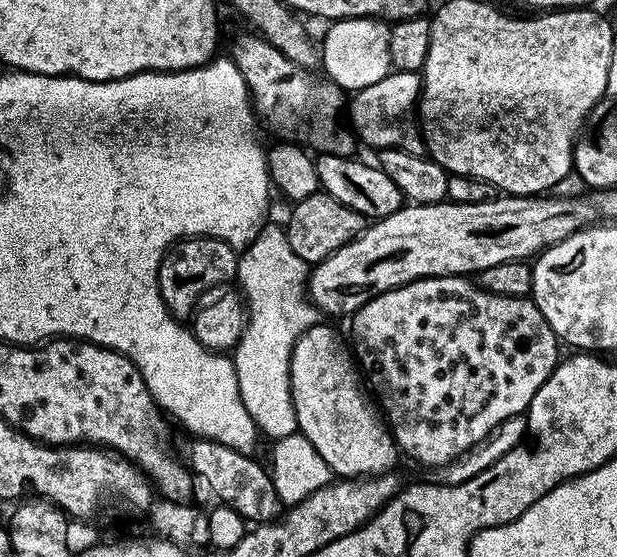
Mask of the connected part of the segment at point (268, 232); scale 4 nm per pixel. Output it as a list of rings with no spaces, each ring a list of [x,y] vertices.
[[[274,221],[264,223],[258,237],[242,248],[237,283],[243,286],[241,295],[245,300],[245,326],[233,348],[237,385],[241,389],[241,401],[245,409],[249,409],[249,417],[253,417],[258,434],[268,435],[269,440],[276,441],[299,431],[295,403],[291,400],[291,354],[301,336],[320,322],[321,312],[309,298],[309,264],[289,249],[286,230]]]

